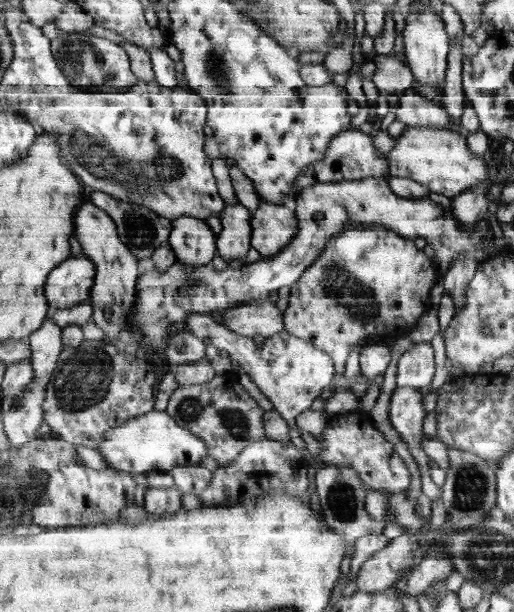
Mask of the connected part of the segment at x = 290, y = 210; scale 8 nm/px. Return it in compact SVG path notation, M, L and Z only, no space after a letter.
M271 204L263 206L253 214L253 250L261 254L263 260L279 256L291 242L299 236L299 216L291 204Z

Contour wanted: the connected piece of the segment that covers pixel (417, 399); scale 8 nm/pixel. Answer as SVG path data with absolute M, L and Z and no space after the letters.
M397 386L389 406L389 422L395 428L395 432L401 436L401 440L409 446L409 452L417 458L419 468L429 470L431 458L423 450L425 420L427 420L423 408L423 396L425 396L423 390Z

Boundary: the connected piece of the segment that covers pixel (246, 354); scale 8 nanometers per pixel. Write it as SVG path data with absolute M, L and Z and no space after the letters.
M191 316L187 318L187 330L203 340L207 346L215 346L221 352L227 352L231 362L245 370L245 374L251 378L251 382L259 388L259 392L265 396L267 402L271 402L273 410L291 426L295 424L295 416L307 412L315 398L323 396L325 388L331 388L335 382L335 376L339 374L339 368L335 366L335 358L317 348L315 344L295 338L289 332L281 332L279 336L273 336L265 340L263 346L259 346L253 338L239 336L235 332L229 332L223 324L215 322L209 316Z

